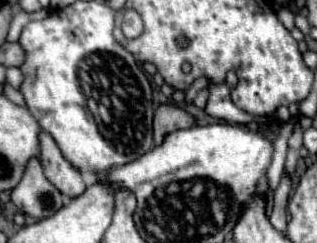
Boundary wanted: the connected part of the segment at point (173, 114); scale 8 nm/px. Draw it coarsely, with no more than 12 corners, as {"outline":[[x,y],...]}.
{"outline":[[173,106],[155,110],[155,144],[167,132],[191,128],[195,120]]}

